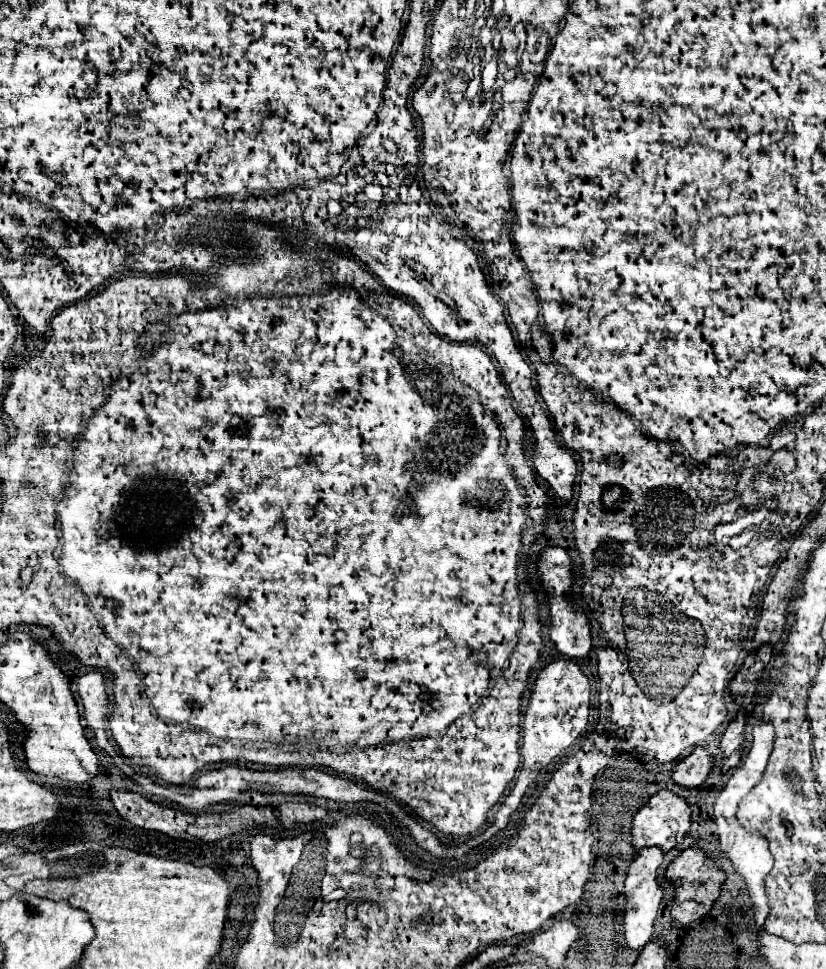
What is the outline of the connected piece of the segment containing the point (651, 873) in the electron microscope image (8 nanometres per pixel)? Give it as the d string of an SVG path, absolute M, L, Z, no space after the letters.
M644 848L636 854L632 860L626 880L624 880L624 904L622 904L622 926L624 926L624 938L626 946L632 950L642 950L644 944L650 942L652 932L654 932L654 918L656 918L656 908L660 906L662 900L662 886L656 880L656 870L660 862L664 860L664 852L660 848Z

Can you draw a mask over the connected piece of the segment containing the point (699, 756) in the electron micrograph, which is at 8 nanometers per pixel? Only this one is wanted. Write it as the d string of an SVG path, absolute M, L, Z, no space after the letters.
M696 748L690 756L682 758L674 766L672 780L674 780L674 784L684 786L684 788L696 788L706 780L710 770L712 770L710 754L704 748Z

